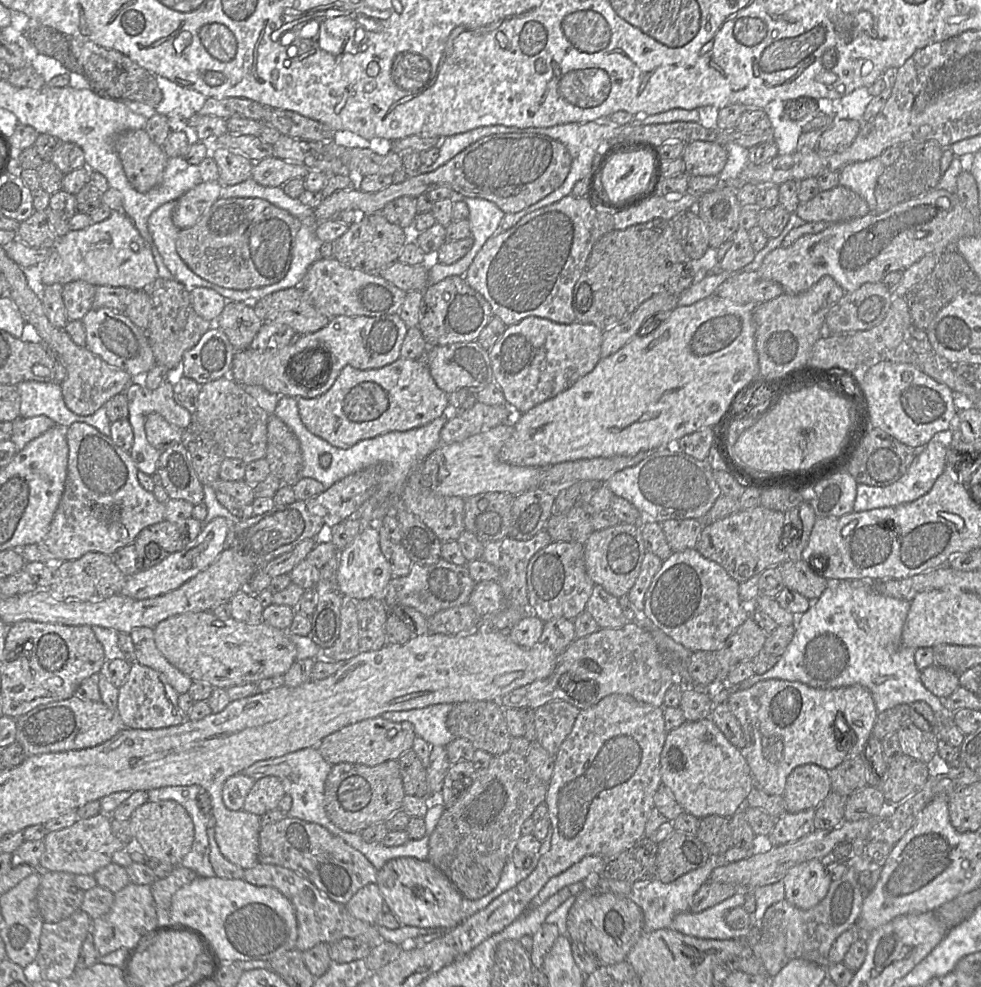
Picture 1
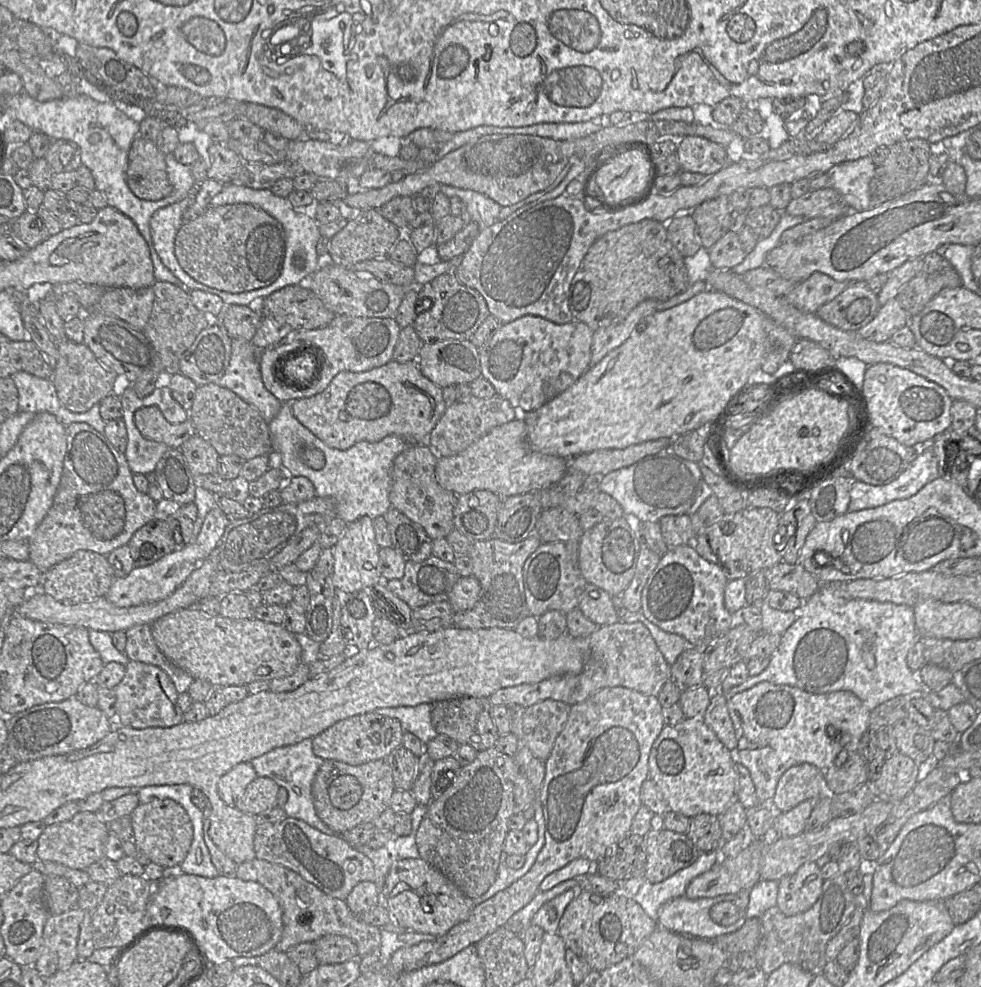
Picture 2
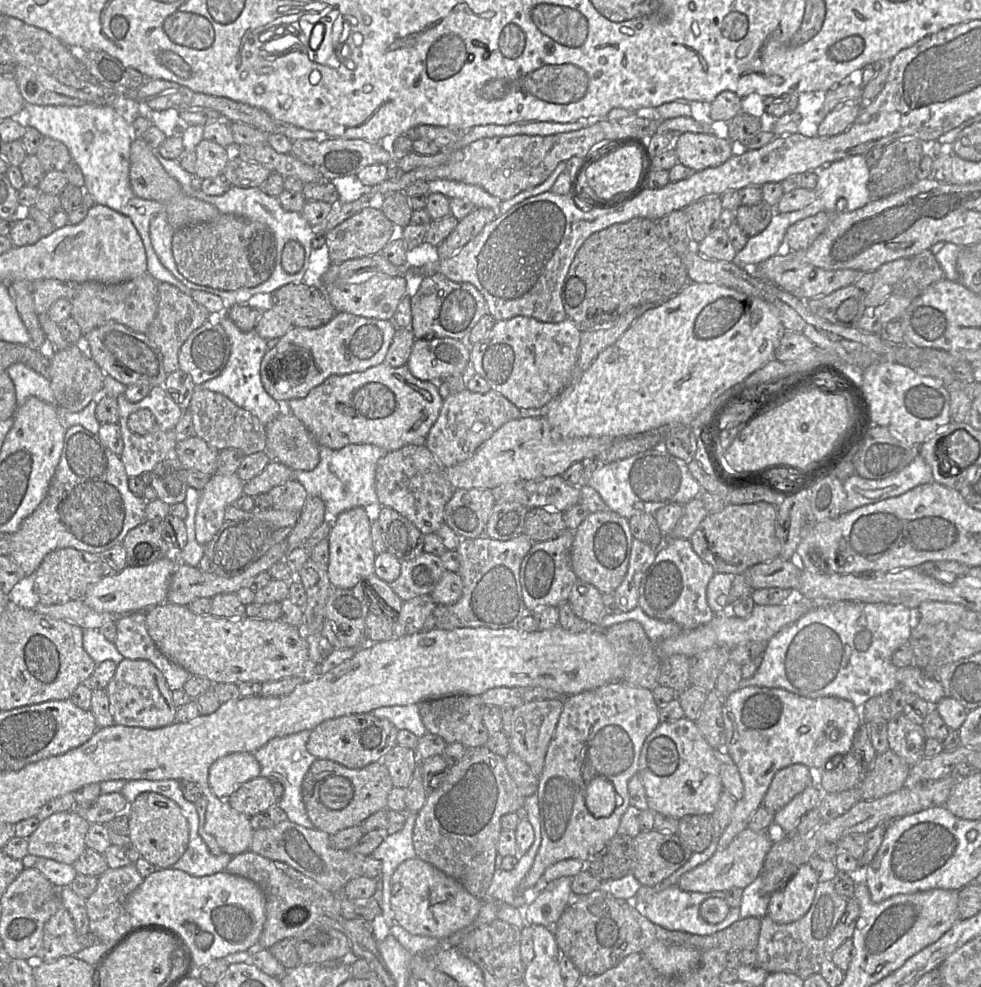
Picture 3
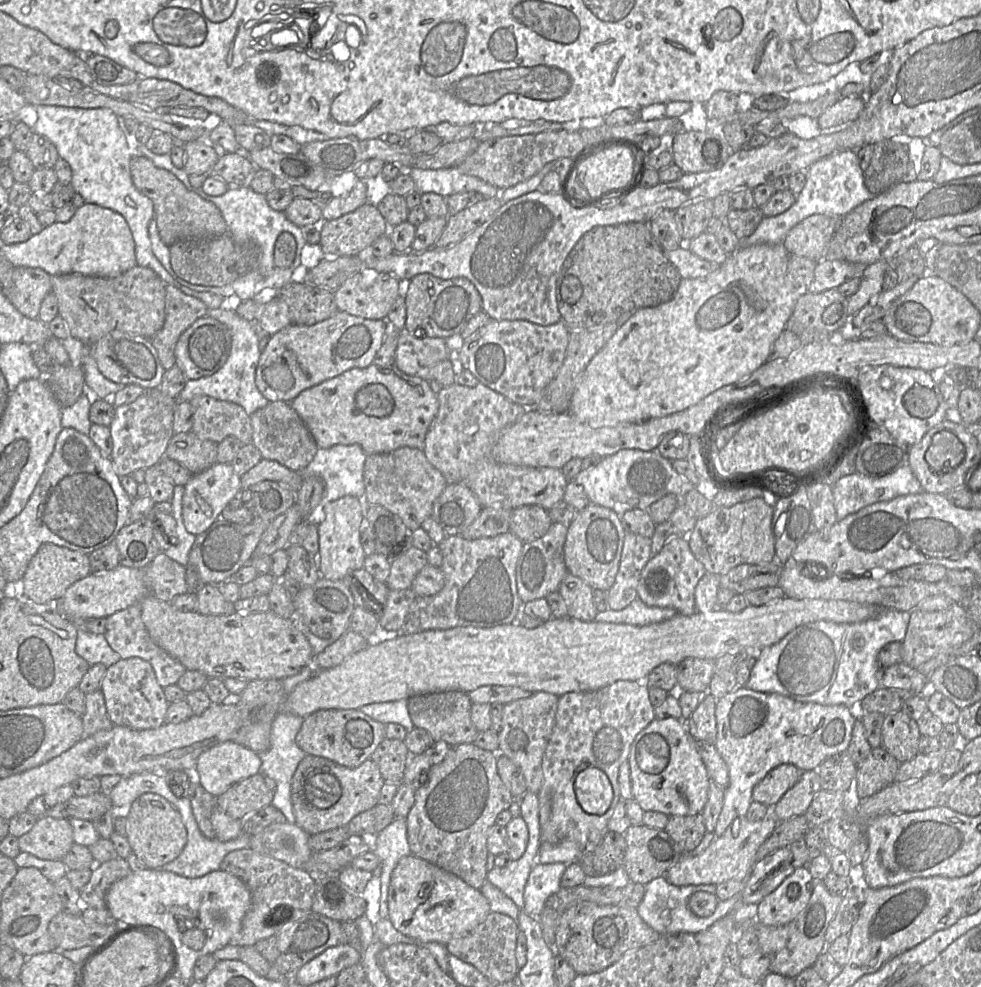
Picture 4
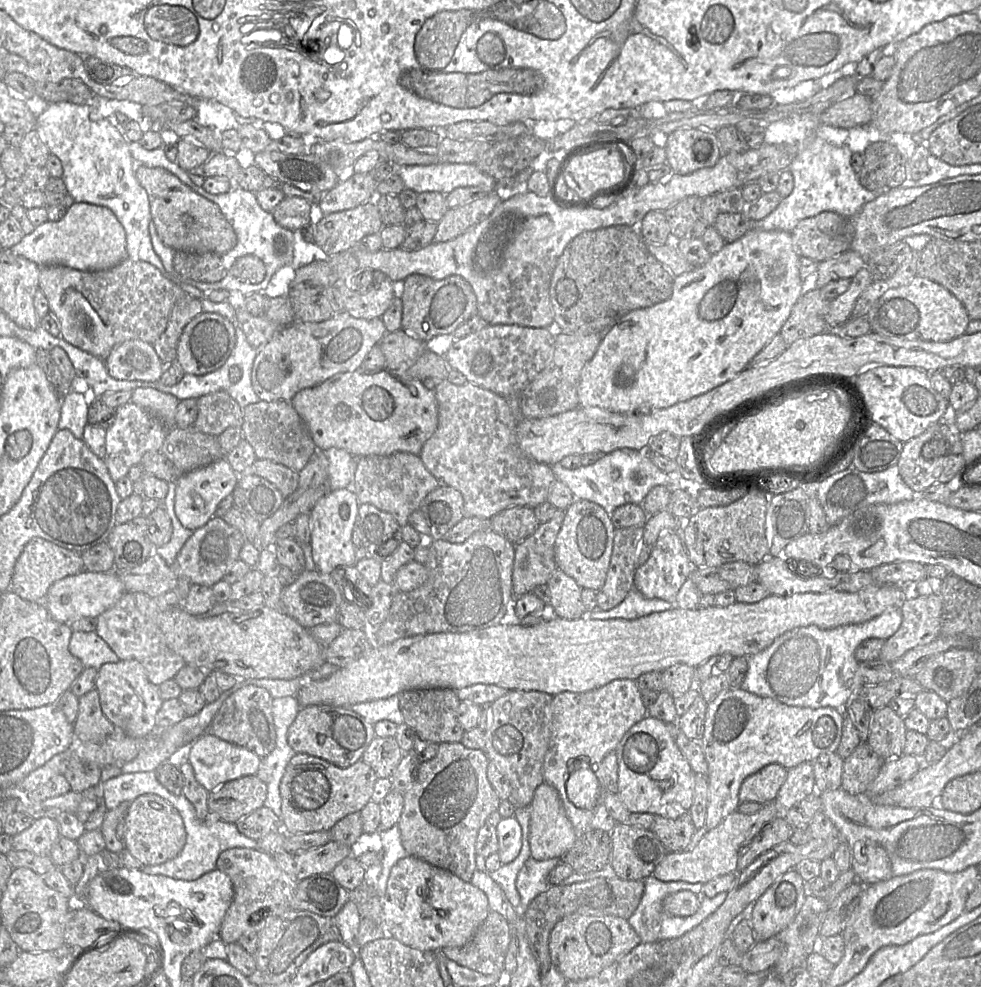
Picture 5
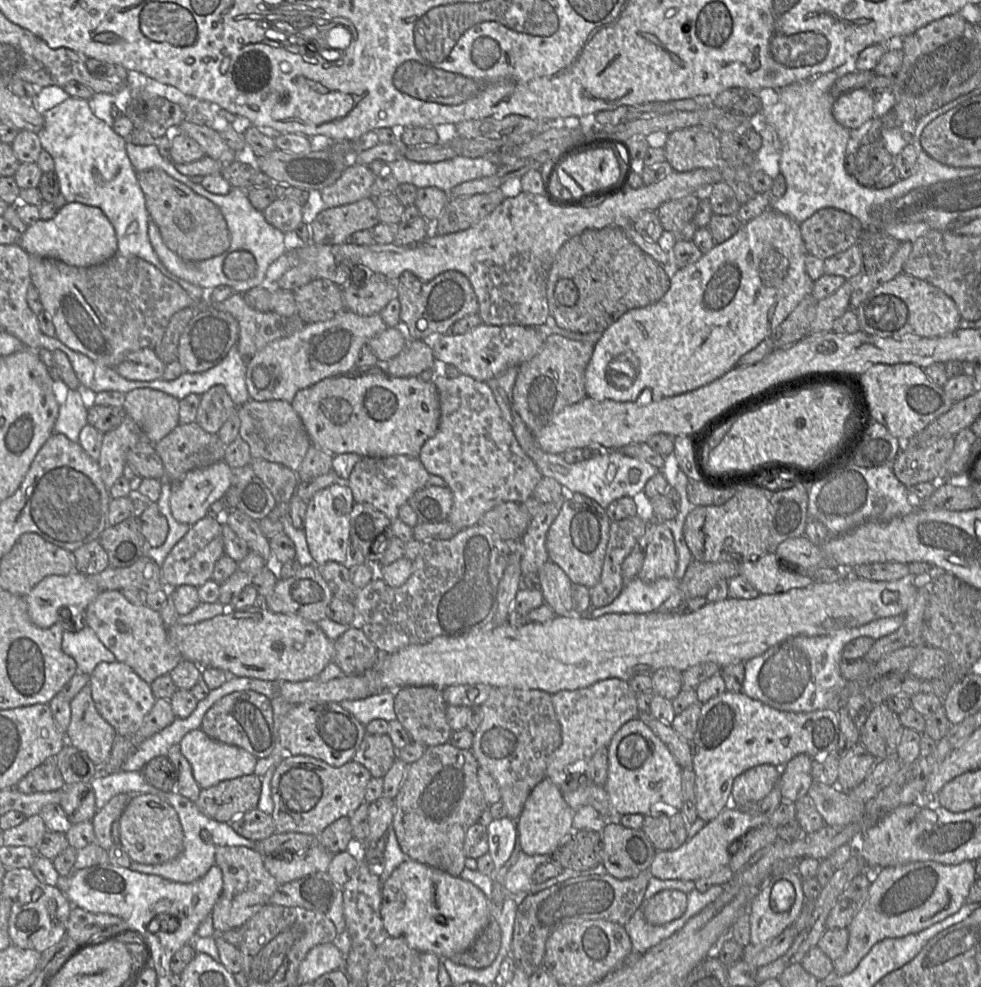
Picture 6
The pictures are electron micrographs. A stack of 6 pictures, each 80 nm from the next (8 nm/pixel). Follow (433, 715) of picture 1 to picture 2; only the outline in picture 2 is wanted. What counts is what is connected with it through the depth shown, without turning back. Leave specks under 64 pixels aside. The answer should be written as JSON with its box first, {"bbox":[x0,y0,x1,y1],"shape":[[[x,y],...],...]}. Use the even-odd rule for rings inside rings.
{"bbox":[374,704,438,744],"shape":[[[431,704],[380,708],[374,712],[398,720],[404,731],[417,736],[424,744],[434,739],[438,733],[431,723]]]}

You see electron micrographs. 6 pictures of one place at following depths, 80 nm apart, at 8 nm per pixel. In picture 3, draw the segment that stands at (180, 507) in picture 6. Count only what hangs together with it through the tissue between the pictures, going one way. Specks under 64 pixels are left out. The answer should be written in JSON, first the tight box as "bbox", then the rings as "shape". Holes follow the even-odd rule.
{"bbox":[195,473,244,544],"shape":[[[215,473],[200,491],[195,515],[195,537],[199,544],[208,543],[222,526],[227,506],[243,495],[244,483],[238,475]]]}

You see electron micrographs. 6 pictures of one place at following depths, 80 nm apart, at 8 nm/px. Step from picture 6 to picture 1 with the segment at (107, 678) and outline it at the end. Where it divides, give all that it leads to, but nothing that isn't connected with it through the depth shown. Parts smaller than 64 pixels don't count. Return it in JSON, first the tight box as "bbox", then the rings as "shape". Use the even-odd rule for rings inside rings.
{"bbox":[117,662,187,729],"shape":[[[134,662],[126,682],[119,688],[117,714],[123,728],[159,729],[179,725],[187,718],[178,705],[178,698],[179,693],[162,673]]]}

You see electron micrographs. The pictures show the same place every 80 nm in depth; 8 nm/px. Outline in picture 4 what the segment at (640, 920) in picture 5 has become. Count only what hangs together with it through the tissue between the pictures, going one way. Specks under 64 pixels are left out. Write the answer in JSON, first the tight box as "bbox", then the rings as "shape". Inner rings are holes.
{"bbox":[637,876,740,935],"shape":[[[664,876],[653,879],[645,885],[645,895],[637,908],[642,920],[661,935],[673,935],[679,933],[698,933],[706,930],[717,920],[727,915],[734,905],[740,900],[740,893],[730,899],[718,902],[714,913],[708,917],[699,917],[689,908],[690,897],[696,892],[714,894],[716,885],[687,885],[675,886]]]}

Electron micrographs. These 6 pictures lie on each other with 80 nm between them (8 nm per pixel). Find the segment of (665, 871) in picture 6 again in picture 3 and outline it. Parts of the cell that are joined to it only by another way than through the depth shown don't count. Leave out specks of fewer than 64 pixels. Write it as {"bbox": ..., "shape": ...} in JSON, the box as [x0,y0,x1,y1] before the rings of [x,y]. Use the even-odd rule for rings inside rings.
{"bbox":[678,828,772,892],"shape":[[[746,828],[725,849],[718,849],[706,862],[683,874],[678,887],[686,892],[722,891],[733,887],[743,889],[761,874],[771,846],[772,841],[766,830],[753,831]]]}

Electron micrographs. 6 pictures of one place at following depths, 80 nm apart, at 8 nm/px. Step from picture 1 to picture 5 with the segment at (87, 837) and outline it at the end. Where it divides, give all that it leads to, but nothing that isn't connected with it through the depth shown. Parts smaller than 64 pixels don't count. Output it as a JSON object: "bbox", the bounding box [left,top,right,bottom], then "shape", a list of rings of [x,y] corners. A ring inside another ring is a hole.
{"bbox":[12,817,60,857],"shape":[[[41,817],[35,819],[30,827],[12,836],[13,849],[30,851],[38,856],[50,857],[54,843],[60,837],[56,819]]]}

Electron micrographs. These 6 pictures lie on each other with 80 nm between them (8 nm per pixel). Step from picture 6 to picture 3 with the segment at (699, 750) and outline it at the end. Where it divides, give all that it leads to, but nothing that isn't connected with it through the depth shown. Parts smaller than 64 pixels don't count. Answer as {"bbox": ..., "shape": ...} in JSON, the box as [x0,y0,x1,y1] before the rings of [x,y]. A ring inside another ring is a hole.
{"bbox":[718,687,862,849],"shape":[[[747,687],[724,699],[723,718],[726,728],[726,750],[740,773],[744,795],[736,801],[730,823],[718,840],[718,849],[725,849],[748,824],[763,799],[776,772],[793,764],[803,764],[812,771],[824,767],[833,755],[851,753],[854,734],[862,723],[860,709],[850,701],[836,697],[816,699],[795,695],[781,688]]]}

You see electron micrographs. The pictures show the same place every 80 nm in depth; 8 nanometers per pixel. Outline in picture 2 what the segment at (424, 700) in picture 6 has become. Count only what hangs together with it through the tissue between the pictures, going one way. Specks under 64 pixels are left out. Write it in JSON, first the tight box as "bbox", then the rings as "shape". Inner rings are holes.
{"bbox":[428,697,500,752],"shape":[[[463,697],[428,703],[432,705],[431,723],[438,735],[446,735],[477,752],[494,747],[500,734],[490,716],[492,704],[488,698]]]}

